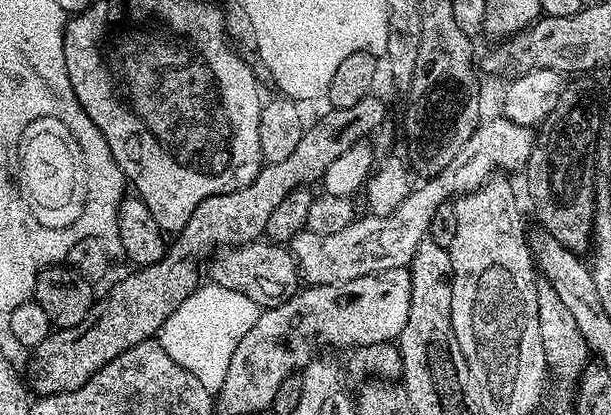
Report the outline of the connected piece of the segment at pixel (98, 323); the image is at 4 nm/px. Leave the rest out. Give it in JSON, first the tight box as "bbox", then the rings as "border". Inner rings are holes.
{"bbox":[32,95,387,395],"border":[[[371,95],[360,99],[360,103],[353,105],[351,109],[336,109],[331,108],[330,113],[326,113],[314,126],[312,124],[305,130],[303,137],[300,139],[300,143],[296,146],[296,151],[292,152],[292,155],[285,159],[283,162],[272,162],[270,164],[263,164],[261,171],[256,175],[256,179],[251,185],[245,185],[240,187],[236,191],[228,191],[224,195],[212,195],[208,199],[204,199],[204,203],[200,203],[200,207],[196,207],[196,211],[192,211],[192,215],[188,219],[188,223],[183,227],[181,233],[177,234],[173,238],[172,244],[167,248],[165,257],[161,257],[155,265],[143,265],[135,268],[134,273],[130,273],[127,277],[122,277],[114,285],[114,290],[111,291],[107,297],[99,296],[95,300],[94,305],[90,308],[90,313],[84,318],[82,324],[72,327],[71,329],[58,329],[57,331],[51,332],[50,336],[44,339],[44,343],[40,343],[38,348],[33,350],[32,357],[34,357],[34,385],[32,381],[32,389],[35,394],[38,395],[49,395],[51,393],[67,393],[73,389],[79,389],[84,383],[88,383],[88,379],[92,379],[92,375],[96,375],[101,371],[105,365],[115,364],[121,358],[124,351],[128,351],[132,347],[136,347],[140,343],[157,338],[162,331],[162,324],[166,322],[172,315],[172,311],[176,311],[176,307],[180,307],[184,303],[184,299],[188,299],[192,296],[197,289],[200,288],[200,281],[198,281],[198,272],[203,272],[204,266],[215,256],[216,251],[221,251],[227,247],[233,247],[235,245],[246,245],[249,241],[257,241],[265,234],[266,228],[268,227],[268,218],[272,215],[272,211],[276,211],[276,207],[284,200],[284,195],[288,195],[288,191],[293,189],[300,189],[309,186],[310,181],[321,182],[325,178],[328,167],[332,167],[332,163],[336,163],[336,159],[340,159],[340,155],[344,155],[344,151],[348,151],[348,147],[352,147],[357,141],[367,140],[377,129],[383,125],[387,120],[386,117],[386,105],[381,101],[377,95]]]}

